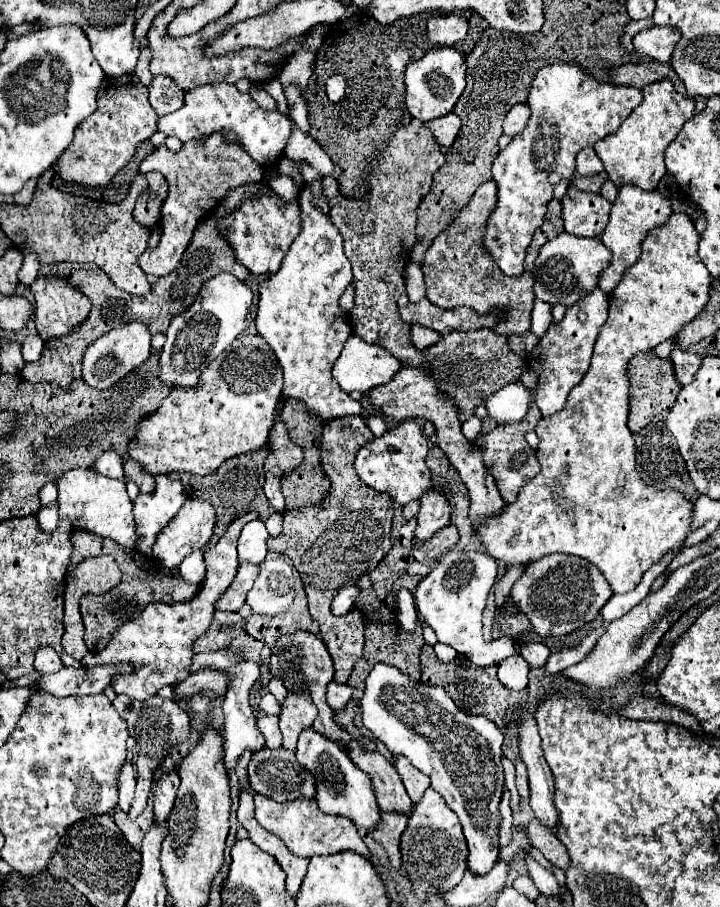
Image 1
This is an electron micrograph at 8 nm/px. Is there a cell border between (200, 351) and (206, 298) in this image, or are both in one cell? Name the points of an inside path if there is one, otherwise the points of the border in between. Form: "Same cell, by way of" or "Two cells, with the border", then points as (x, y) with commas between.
Same cell, by way of (215, 351), (227, 323)

